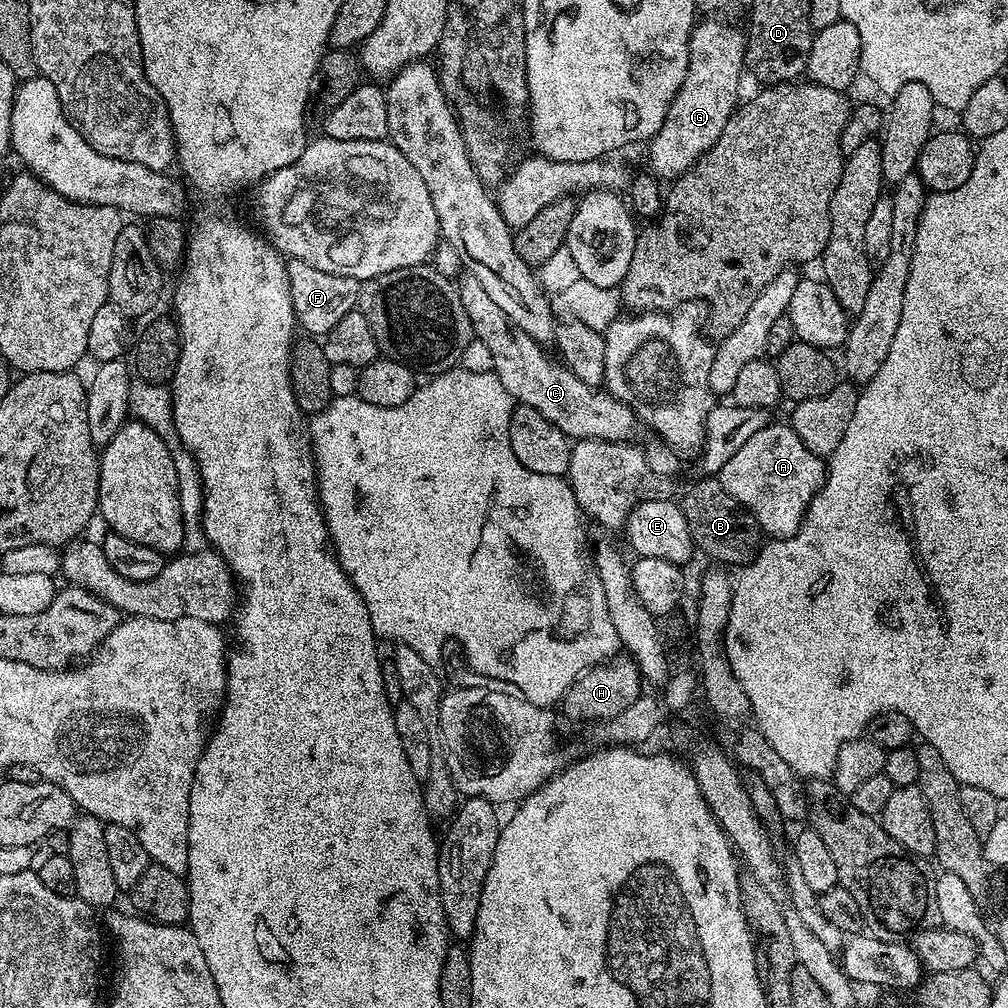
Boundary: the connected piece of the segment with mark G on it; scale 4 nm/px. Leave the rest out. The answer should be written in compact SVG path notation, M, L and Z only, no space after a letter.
M704 18L692 29L688 43L688 73L672 99L658 134L648 144L649 169L657 179L668 182L692 168L718 140L738 107L740 75L746 72L746 36L732 24L735 23L720 18Z

